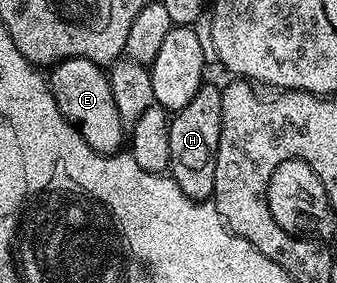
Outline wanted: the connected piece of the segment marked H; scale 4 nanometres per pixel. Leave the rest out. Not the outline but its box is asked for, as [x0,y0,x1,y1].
[168,83,222,201]

